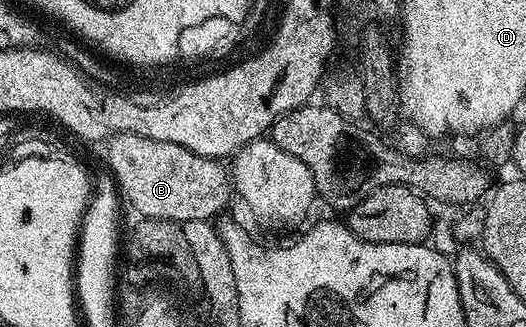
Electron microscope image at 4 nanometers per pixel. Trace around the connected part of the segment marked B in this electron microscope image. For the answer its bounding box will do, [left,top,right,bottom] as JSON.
[108,132,231,224]

